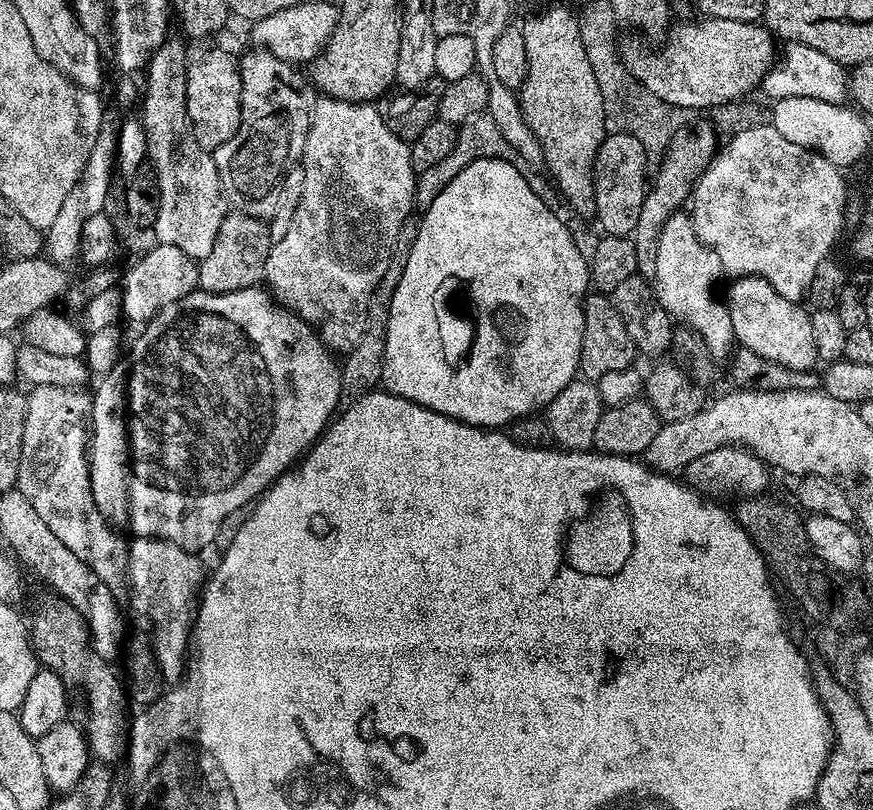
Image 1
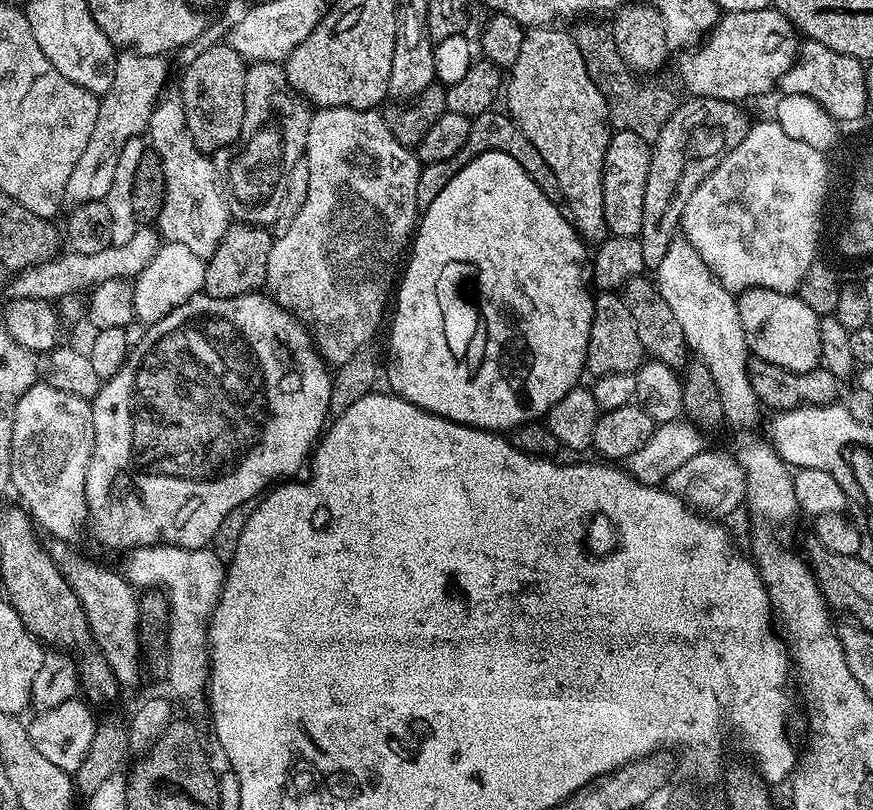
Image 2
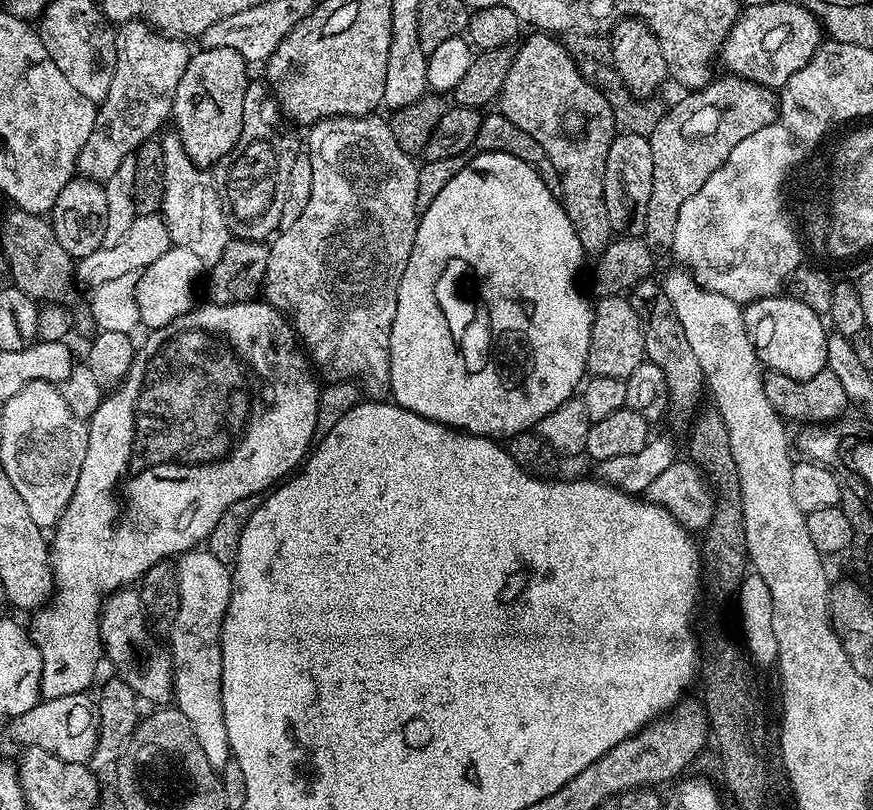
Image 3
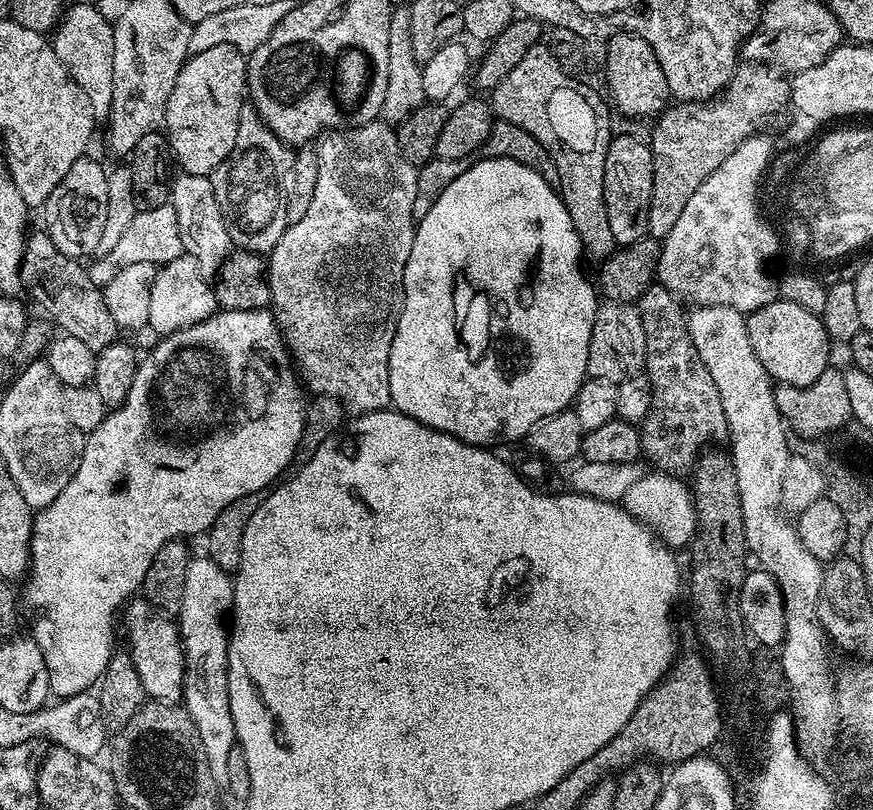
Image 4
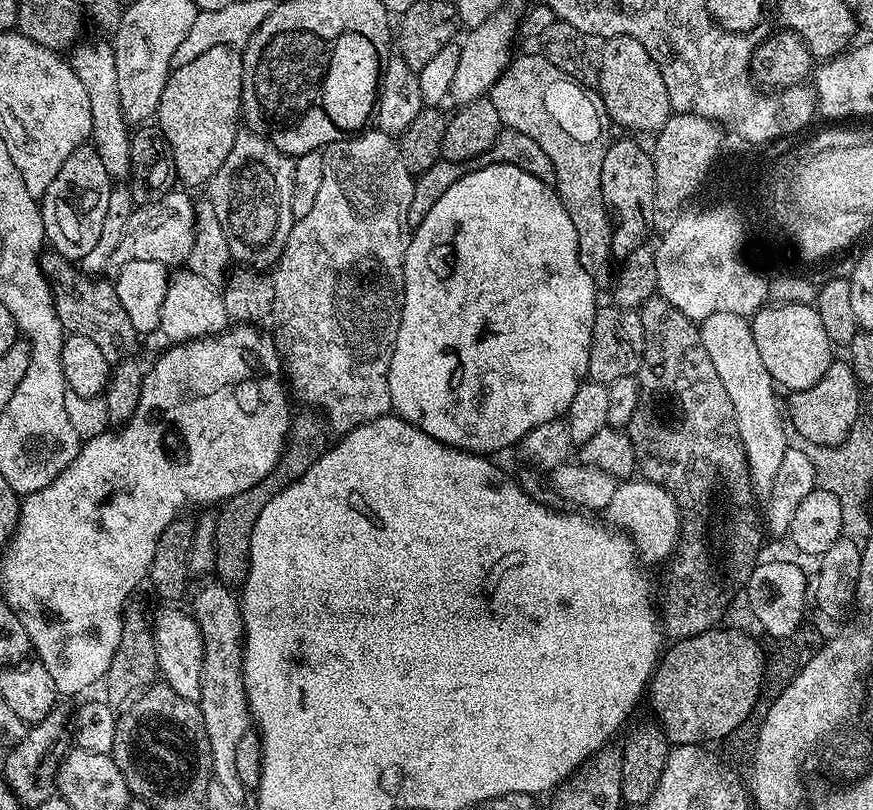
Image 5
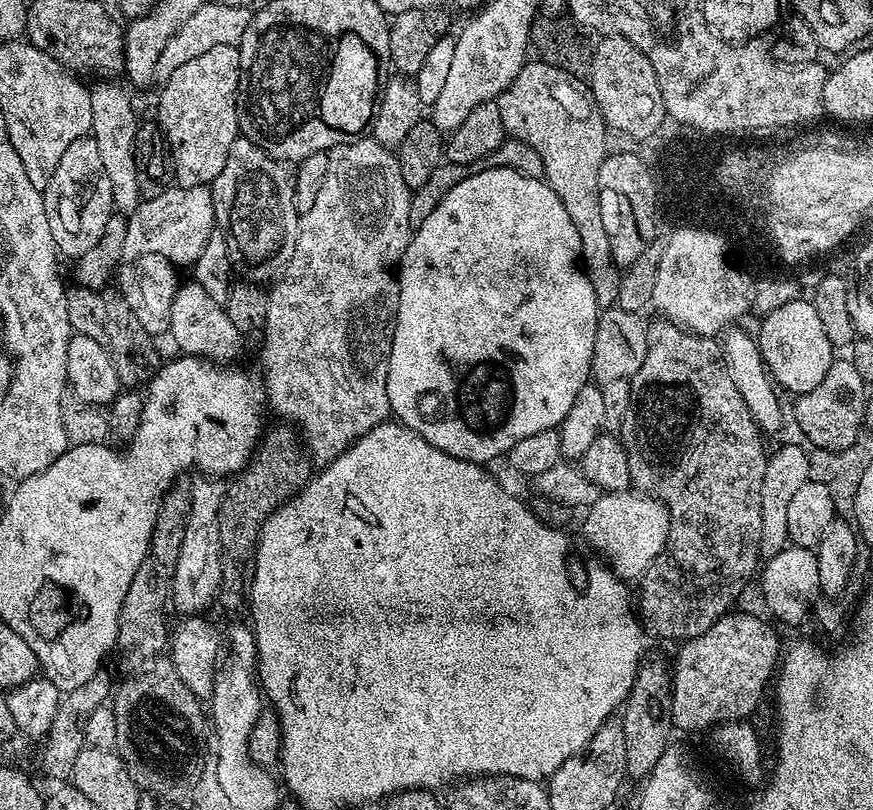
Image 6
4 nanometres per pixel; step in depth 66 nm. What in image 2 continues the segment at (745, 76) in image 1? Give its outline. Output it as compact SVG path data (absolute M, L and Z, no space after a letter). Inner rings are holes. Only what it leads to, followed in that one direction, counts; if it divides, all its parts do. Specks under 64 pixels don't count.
M771 7L766 10L725 12L699 46L679 53L680 61L676 64L676 72L689 97L704 96L706 99L743 102L742 100L748 100L751 96L760 96L771 88L775 89L782 74L786 74L786 70L790 70L790 66L796 61L797 51L796 28L778 9Z

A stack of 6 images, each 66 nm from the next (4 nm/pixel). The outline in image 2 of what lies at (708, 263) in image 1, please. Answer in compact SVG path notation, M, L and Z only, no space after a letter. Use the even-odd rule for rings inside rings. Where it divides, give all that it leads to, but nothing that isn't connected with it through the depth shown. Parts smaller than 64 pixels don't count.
M675 238L670 242L662 264L654 271L654 283L670 306L671 313L678 318L684 341L695 359L710 370L721 396L725 421L728 424L754 423L758 401L748 377L750 353L742 322L738 318L736 296L717 282L716 275L708 269L706 262L702 262L698 252L683 238Z

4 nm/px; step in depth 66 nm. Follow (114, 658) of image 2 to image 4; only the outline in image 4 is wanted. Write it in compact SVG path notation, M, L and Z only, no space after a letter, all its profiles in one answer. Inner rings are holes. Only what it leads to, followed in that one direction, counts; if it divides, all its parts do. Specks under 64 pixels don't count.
M136 596L125 603L122 630L128 636L128 653L144 688L145 695L161 703L181 703L184 697L185 658L179 625L164 616L146 598Z

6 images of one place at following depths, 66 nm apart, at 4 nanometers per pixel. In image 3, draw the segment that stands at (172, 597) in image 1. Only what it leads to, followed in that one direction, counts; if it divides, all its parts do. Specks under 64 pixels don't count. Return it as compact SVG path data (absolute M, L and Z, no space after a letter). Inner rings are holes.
M206 550L183 553L175 561L174 567L181 596L180 615L170 633L174 706L182 714L186 714L190 726L194 726L194 735L198 738L198 743L202 745L202 751L206 753L210 766L222 770L226 766L227 760L232 758L230 738L226 738L226 722L222 714L222 646L220 645L222 622L226 610L230 606L232 574L229 565L214 558L214 554L210 554Z

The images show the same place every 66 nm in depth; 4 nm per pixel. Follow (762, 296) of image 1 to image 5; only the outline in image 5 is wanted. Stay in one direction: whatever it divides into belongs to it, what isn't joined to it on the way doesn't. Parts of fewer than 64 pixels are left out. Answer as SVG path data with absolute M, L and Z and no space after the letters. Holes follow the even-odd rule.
M772 304L765 306L751 317L754 343L758 345L758 355L771 374L773 381L789 393L806 390L826 374L834 359L834 345L826 338L822 318L818 318L813 306L797 304Z

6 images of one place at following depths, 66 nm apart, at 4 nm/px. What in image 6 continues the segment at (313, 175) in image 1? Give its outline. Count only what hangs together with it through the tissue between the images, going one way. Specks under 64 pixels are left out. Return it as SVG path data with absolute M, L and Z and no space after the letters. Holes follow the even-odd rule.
M361 138L329 150L329 170L325 181L315 199L314 206L301 215L298 242L294 246L294 254L284 271L271 285L266 306L266 326L262 333L264 349L260 356L264 359L262 375L264 389L268 393L268 404L285 421L291 422L302 433L302 443L308 449L308 455L317 465L323 466L343 454L356 439L364 436L370 429L389 419L392 407L386 394L386 374L390 362L390 350L394 342L394 330L400 305L400 282L398 269L400 259L406 254L406 246L412 241L413 229L410 226L410 202L412 197L406 182L402 179L402 166L398 162L396 152L379 144L375 138Z

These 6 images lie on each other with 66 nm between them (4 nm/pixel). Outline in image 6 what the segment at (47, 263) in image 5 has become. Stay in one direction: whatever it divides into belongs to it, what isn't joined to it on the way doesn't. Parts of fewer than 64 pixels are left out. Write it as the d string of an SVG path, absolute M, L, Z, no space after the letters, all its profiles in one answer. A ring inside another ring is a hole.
M79 286L69 287L67 293L73 331L77 335L93 338L94 342L111 354L121 385L125 389L134 390L149 383L158 370L160 357L153 345L152 336L135 316L134 310L130 310L126 298L116 290Z

